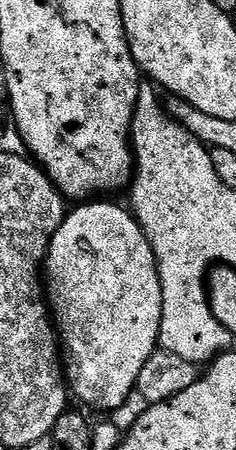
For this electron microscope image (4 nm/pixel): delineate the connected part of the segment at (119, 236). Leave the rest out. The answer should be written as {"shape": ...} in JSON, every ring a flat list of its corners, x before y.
{"shape":[[92,199,87,203,80,203,76,210,65,212,64,221,54,231,48,247,48,255,44,258,42,266,42,277,46,282,46,304,54,318,54,328,58,334,58,345,62,350,62,368,67,384,70,386,70,393,84,405,92,409,104,409,111,411,122,406,127,396,135,390,138,371,150,359,152,353,157,352,160,344,160,324,162,323,162,287,156,270,154,251,142,231,142,227,132,216,127,208,120,205,111,205,108,199]]}

